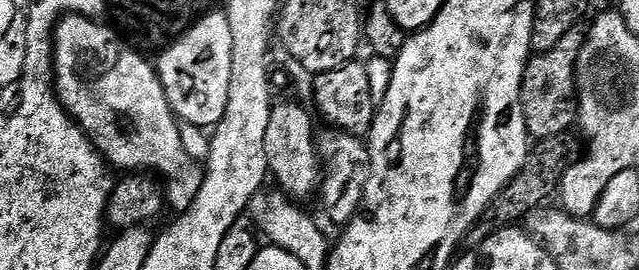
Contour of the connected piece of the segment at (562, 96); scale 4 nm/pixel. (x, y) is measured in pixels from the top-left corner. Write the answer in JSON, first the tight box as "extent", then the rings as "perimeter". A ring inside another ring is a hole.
{"extent":[522,26,586,141],"perimeter":[[[581,26],[573,27],[568,29],[568,33],[564,33],[564,37],[560,41],[560,45],[556,45],[556,49],[551,51],[544,51],[538,54],[535,54],[531,58],[530,62],[526,65],[526,72],[522,78],[522,112],[524,113],[524,121],[526,122],[526,134],[530,136],[531,140],[534,141],[545,141],[551,139],[552,137],[560,137],[561,135],[566,135],[569,132],[569,127],[572,128],[578,122],[578,78],[576,77],[576,69],[578,68],[578,58],[580,57],[580,49],[584,45],[586,40],[586,31],[583,30]]]}

